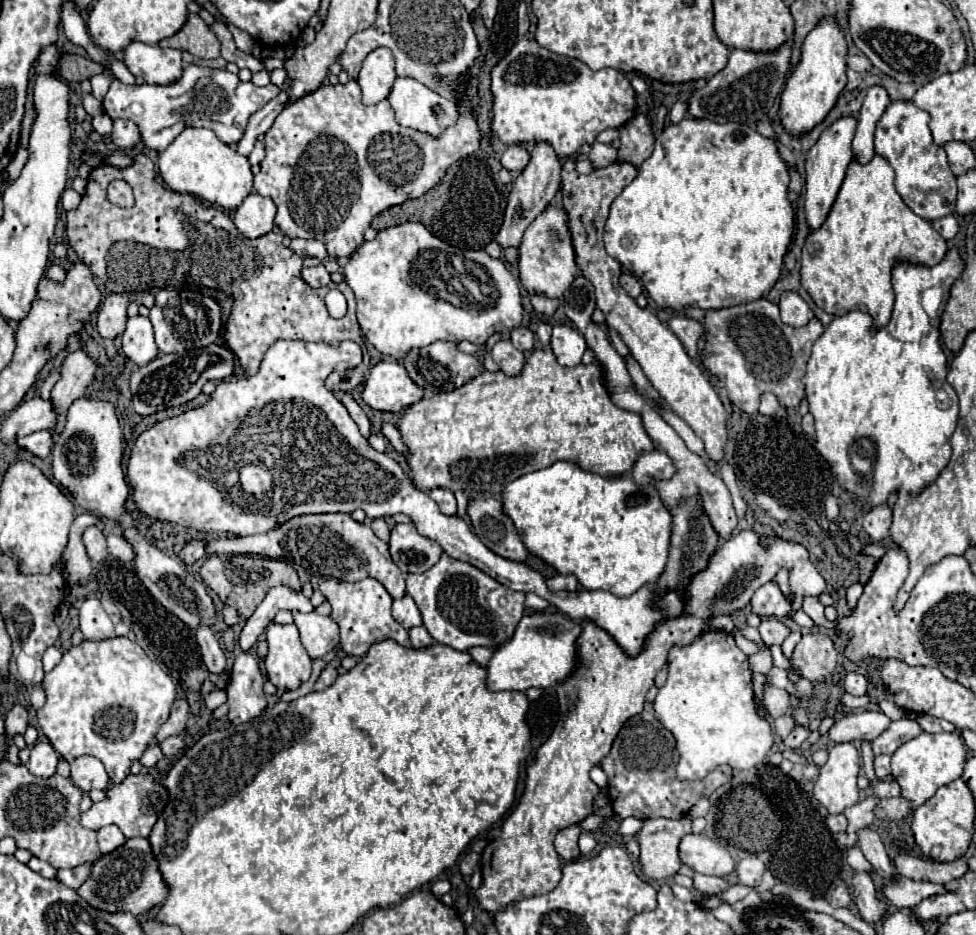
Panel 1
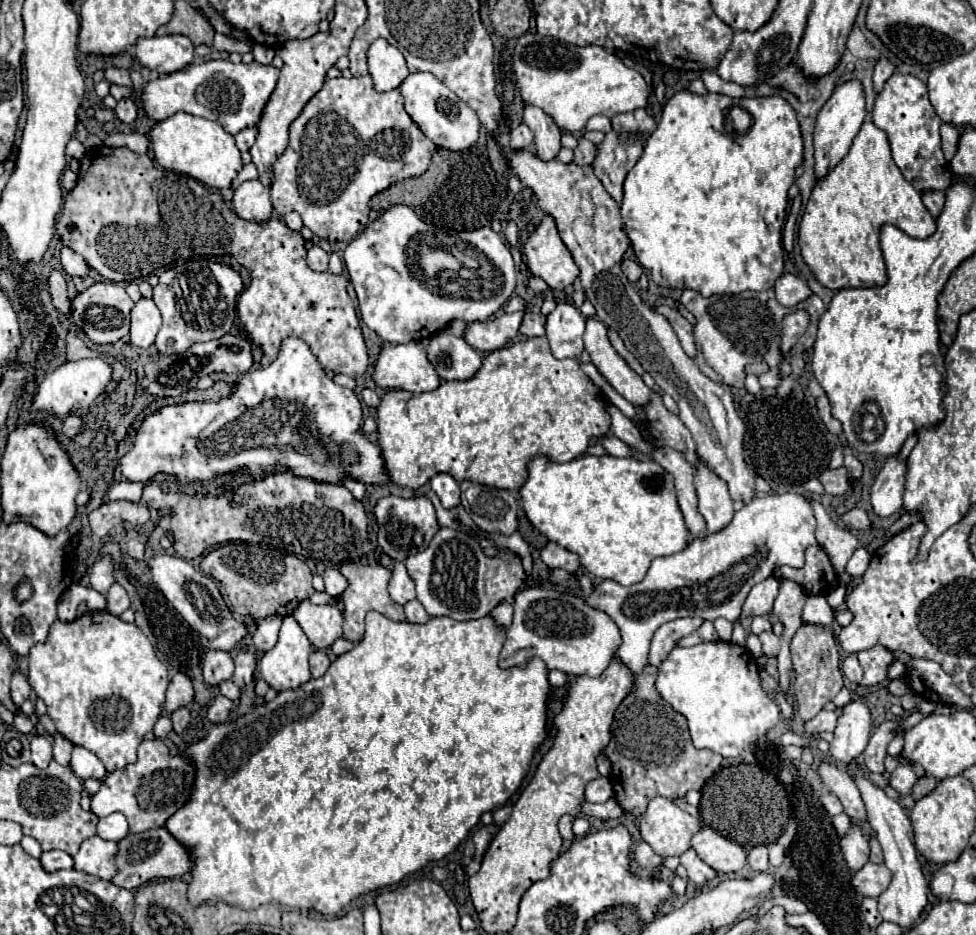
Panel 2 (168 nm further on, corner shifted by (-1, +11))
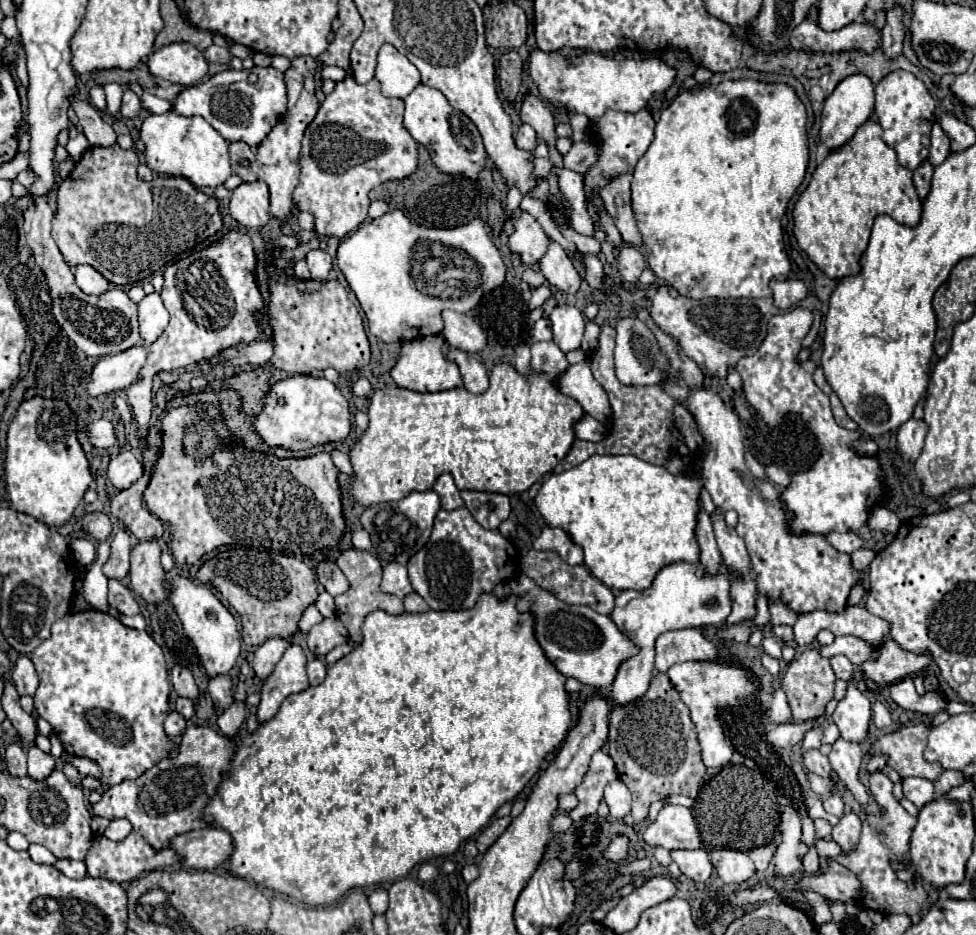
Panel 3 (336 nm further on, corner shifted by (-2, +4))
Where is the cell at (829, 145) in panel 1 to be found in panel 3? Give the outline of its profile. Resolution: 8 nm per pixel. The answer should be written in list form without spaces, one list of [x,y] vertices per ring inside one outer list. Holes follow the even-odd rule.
[[[852,74],[836,86],[836,90],[826,98],[824,110],[822,110],[822,126],[820,126],[820,140],[826,144],[830,150],[842,148],[854,134],[856,130],[870,118],[874,108],[874,86],[868,76],[864,74]]]

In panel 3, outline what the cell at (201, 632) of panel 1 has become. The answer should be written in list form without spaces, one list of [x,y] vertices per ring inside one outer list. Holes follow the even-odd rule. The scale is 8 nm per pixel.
[[[226,674],[212,676],[208,682],[208,694],[214,700],[216,712],[224,712],[232,704],[232,680]]]

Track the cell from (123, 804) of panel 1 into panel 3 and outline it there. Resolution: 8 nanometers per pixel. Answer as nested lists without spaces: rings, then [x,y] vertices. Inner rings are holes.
[[[190,724],[186,728],[184,736],[182,736],[180,754],[174,760],[164,758],[162,762],[158,762],[150,770],[146,770],[136,780],[122,780],[120,784],[110,786],[102,794],[102,800],[92,806],[92,810],[94,810],[96,816],[102,816],[106,820],[114,820],[114,818],[130,820],[130,824],[134,826],[134,832],[138,832],[152,848],[162,848],[172,836],[178,836],[178,834],[184,834],[184,832],[198,830],[198,828],[206,826],[204,822],[200,822],[200,812],[204,808],[204,802],[212,794],[216,794],[216,788],[218,788],[220,780],[222,780],[222,770],[230,768],[232,754],[234,754],[234,744],[228,738],[224,738],[218,732],[214,732],[212,728]]]

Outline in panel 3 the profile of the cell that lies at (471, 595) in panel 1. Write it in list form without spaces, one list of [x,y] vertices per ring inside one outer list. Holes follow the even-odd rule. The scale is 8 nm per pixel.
[[[458,508],[452,512],[440,510],[434,520],[434,530],[428,544],[408,560],[408,578],[412,582],[412,588],[426,600],[430,610],[452,610],[452,612],[470,610],[476,606],[482,592],[490,594],[498,582],[514,578],[516,570],[518,552],[514,544],[502,538],[498,530],[484,530],[466,508]]]

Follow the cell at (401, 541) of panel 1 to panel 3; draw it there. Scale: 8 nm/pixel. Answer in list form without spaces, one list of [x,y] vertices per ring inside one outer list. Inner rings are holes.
[[[412,492],[410,496],[398,500],[398,502],[386,502],[386,504],[374,504],[364,510],[360,522],[370,532],[372,544],[376,554],[382,562],[400,562],[402,566],[408,564],[408,560],[430,540],[434,518],[440,510],[440,498],[436,492]]]

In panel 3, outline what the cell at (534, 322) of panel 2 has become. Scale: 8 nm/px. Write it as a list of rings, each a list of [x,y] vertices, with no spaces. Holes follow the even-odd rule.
[[[540,318],[534,328],[532,328],[532,338],[534,340],[552,340],[552,328],[548,318]]]

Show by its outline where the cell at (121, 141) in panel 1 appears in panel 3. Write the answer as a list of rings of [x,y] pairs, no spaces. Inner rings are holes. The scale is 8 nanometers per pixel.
[[[124,90],[124,98],[122,98],[122,110],[120,110],[120,114],[122,114],[124,118],[136,118],[140,110],[142,110],[142,106],[140,106],[140,98],[138,98],[134,92]]]

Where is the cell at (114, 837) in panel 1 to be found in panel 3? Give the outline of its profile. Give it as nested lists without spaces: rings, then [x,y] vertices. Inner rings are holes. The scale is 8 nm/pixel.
[[[112,820],[110,822],[110,826],[106,828],[106,832],[104,832],[104,836],[108,838],[108,840],[114,840],[114,842],[118,842],[118,840],[124,840],[128,834],[132,832],[132,824],[128,822],[128,820]]]

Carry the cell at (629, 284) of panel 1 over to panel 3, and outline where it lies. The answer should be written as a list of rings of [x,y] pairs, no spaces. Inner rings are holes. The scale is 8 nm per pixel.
[[[622,246],[620,254],[618,254],[618,270],[620,270],[624,282],[634,284],[640,278],[644,268],[646,268],[644,254],[640,250],[636,250],[634,246]]]

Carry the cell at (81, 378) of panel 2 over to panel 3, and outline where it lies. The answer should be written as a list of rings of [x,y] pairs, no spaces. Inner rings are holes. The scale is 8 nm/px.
[[[134,346],[120,354],[102,358],[90,374],[86,394],[90,398],[98,398],[102,394],[110,394],[110,392],[128,388],[138,378],[144,362],[146,362],[144,346]]]

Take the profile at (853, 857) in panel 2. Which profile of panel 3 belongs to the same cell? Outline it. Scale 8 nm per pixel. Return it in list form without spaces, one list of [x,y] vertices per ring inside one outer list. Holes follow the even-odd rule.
[[[844,814],[840,822],[832,828],[832,840],[842,848],[842,854],[848,856],[856,850],[856,844],[860,842],[860,830],[862,822],[856,814]]]

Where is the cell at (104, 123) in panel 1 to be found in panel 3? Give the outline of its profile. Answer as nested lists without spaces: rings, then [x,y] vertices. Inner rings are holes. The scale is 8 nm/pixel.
[[[106,84],[104,86],[106,92],[106,102],[108,102],[108,112],[112,116],[116,116],[120,112],[120,104],[122,104],[122,86],[120,84]]]

